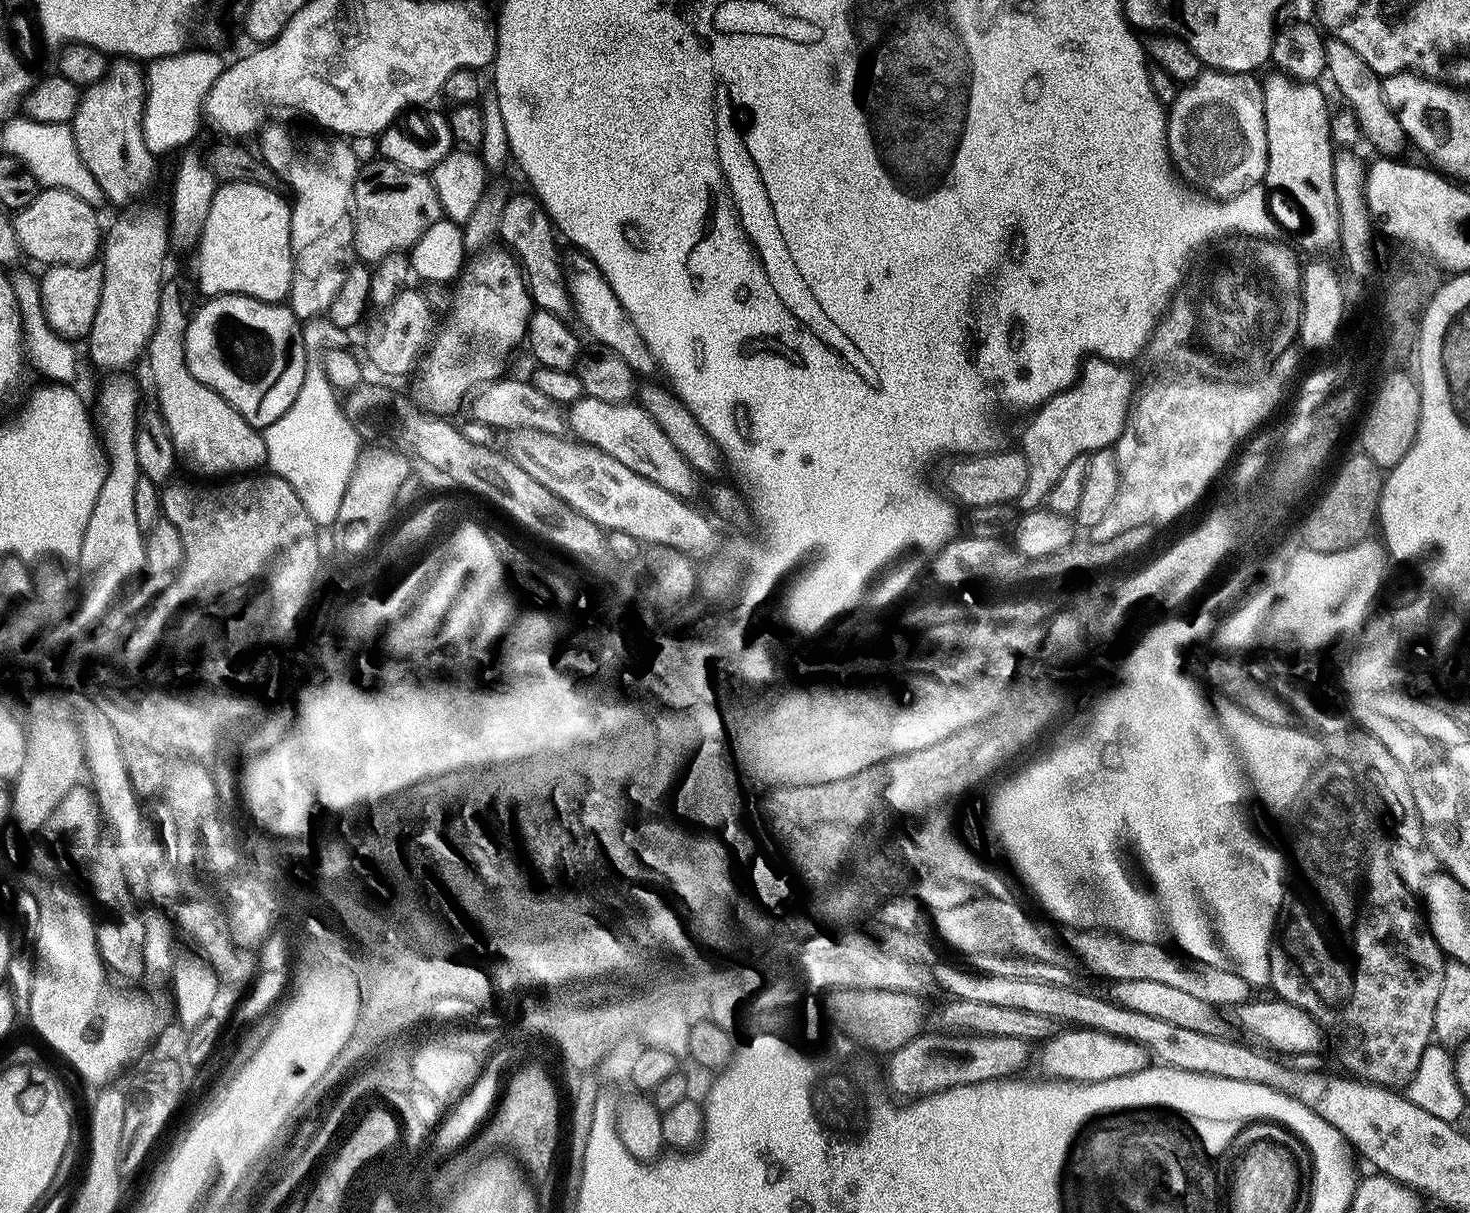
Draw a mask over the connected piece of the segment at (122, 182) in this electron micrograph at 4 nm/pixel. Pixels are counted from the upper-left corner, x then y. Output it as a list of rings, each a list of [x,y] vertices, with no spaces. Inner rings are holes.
[[[116,58],[108,65],[108,72],[102,79],[87,85],[80,93],[78,110],[70,121],[74,134],[74,142],[78,146],[78,154],[82,162],[86,162],[86,170],[94,174],[94,182],[102,186],[102,194],[110,205],[132,206],[136,200],[152,184],[156,176],[157,157],[152,155],[143,141],[142,122],[145,100],[145,69],[135,59]]]

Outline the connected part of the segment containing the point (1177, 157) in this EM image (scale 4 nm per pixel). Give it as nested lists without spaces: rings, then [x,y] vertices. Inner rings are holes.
[[[1202,70],[1198,74],[1198,78],[1194,78],[1188,84],[1183,85],[1179,89],[1180,93],[1176,96],[1172,108],[1167,109],[1168,118],[1168,155],[1172,157],[1173,169],[1193,189],[1199,190],[1201,193],[1207,194],[1212,198],[1231,198],[1237,196],[1240,192],[1245,192],[1247,188],[1257,187],[1263,181],[1266,174],[1266,162],[1268,161],[1268,151],[1266,150],[1266,110],[1264,109],[1264,89],[1261,81],[1255,75],[1247,72],[1217,72],[1215,70]]]

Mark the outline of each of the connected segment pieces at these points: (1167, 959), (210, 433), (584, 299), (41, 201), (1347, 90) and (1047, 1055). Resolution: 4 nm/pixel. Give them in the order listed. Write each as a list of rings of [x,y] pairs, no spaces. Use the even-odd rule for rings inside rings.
[[[1072,930],[1068,932],[1068,944],[1072,952],[1092,972],[1105,976],[1108,982],[1128,979],[1149,979],[1162,982],[1190,994],[1207,1004],[1237,1006],[1249,999],[1250,985],[1232,971],[1231,968],[1219,968],[1201,960],[1185,958],[1175,951],[1167,952],[1163,943],[1139,944],[1136,940],[1127,940],[1107,930]]]
[[[176,276],[173,280],[172,277],[165,279],[164,287],[160,290],[160,309],[156,319],[156,330],[148,340],[146,349],[148,368],[152,371],[153,382],[156,383],[157,401],[155,400],[155,403],[166,422],[172,444],[176,447],[177,457],[183,463],[185,460],[186,463],[200,468],[201,474],[204,475],[201,477],[204,478],[224,478],[229,474],[244,474],[249,470],[259,469],[256,467],[265,463],[267,458],[266,442],[263,435],[257,429],[251,428],[246,422],[246,418],[242,418],[242,414],[238,414],[238,410],[234,410],[234,406],[230,406],[230,402],[223,400],[213,388],[207,388],[205,384],[198,382],[198,378],[194,378],[194,374],[190,374],[188,363],[184,357],[184,335],[188,329],[190,313],[194,308],[192,288],[194,292],[193,281],[191,284],[186,277]]]
[[[574,250],[569,258],[567,255],[566,264],[568,267],[566,276],[568,292],[572,299],[575,315],[578,314],[579,320],[594,338],[593,341],[606,345],[620,357],[625,358],[626,364],[632,368],[633,372],[642,376],[644,374],[646,376],[643,377],[646,378],[653,377],[650,375],[658,370],[656,356],[642,338],[642,334],[639,333],[634,320],[630,318],[629,312],[621,306],[620,299],[614,294],[613,288],[609,286],[608,280],[595,261],[584,252]]]
[[[44,188],[37,191],[36,197],[28,206],[19,209],[12,221],[18,234],[21,253],[43,266],[53,264],[93,263],[102,248],[102,228],[96,217],[97,209],[91,204],[82,202],[74,194],[61,188]]]
[[[1335,38],[1329,39],[1326,43],[1326,62],[1328,63],[1327,79],[1332,79],[1336,83],[1337,90],[1344,95],[1345,102],[1349,104],[1347,107],[1356,116],[1356,123],[1362,129],[1363,139],[1365,141],[1368,139],[1380,151],[1377,153],[1381,157],[1395,157],[1396,143],[1399,140],[1403,141],[1405,134],[1396,113],[1382,94],[1381,77],[1377,76],[1374,70],[1370,70],[1370,66],[1366,66],[1366,62],[1362,62],[1362,58],[1358,58],[1358,54],[1354,54],[1354,50],[1346,46],[1346,42]]]
[[[1069,1027],[1043,1041],[1040,1048],[1040,1068],[1045,1077],[1059,1078],[1085,1084],[1097,1084],[1110,1078],[1141,1072],[1150,1064],[1150,1057],[1138,1042],[1102,1034],[1089,1028]]]

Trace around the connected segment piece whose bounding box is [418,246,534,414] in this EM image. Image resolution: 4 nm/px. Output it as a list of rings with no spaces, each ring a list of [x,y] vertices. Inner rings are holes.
[[[489,246],[479,251],[476,257],[469,259],[465,263],[458,279],[454,284],[454,291],[452,293],[452,307],[448,309],[446,315],[443,317],[444,325],[439,325],[438,331],[435,333],[434,339],[431,341],[430,347],[427,352],[424,353],[419,365],[418,373],[420,372],[420,396],[425,400],[427,407],[429,409],[435,410],[440,414],[448,414],[451,408],[456,408],[460,404],[460,399],[467,397],[469,393],[473,391],[477,386],[485,383],[491,382],[497,378],[503,377],[504,363],[508,360],[508,355],[515,350],[516,347],[523,345],[525,343],[526,337],[528,335],[528,320],[532,317],[534,311],[534,305],[532,303],[532,296],[528,292],[528,282],[524,274],[524,269],[520,266],[520,261],[512,255],[511,251],[507,247],[499,246]]]

